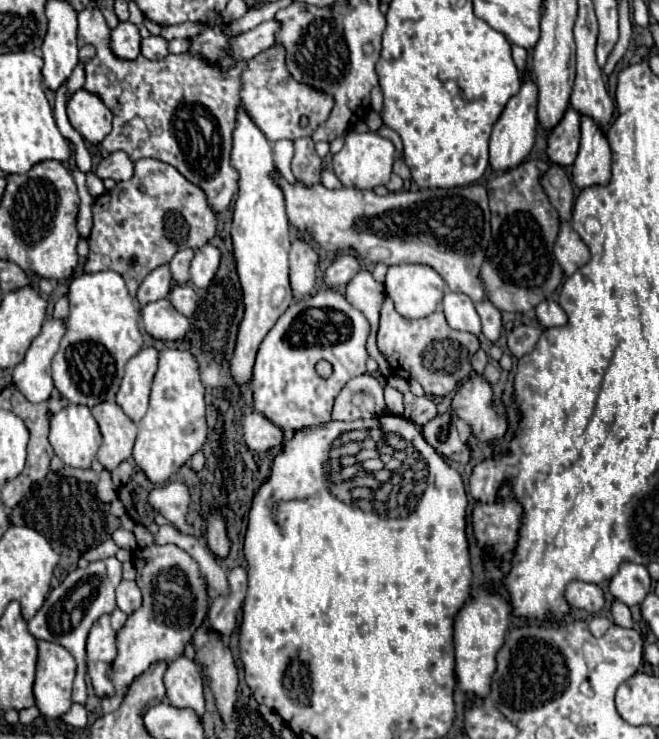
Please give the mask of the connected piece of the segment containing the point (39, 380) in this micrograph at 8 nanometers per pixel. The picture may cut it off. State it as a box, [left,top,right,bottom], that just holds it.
[13,319,65,403]

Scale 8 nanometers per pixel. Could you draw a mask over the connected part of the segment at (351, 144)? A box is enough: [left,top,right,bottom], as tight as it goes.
[333,131,395,189]

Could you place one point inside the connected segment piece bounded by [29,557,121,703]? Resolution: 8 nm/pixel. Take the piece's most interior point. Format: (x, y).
(84, 595)

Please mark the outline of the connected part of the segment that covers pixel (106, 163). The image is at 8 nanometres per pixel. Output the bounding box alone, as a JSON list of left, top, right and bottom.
[95,151,133,181]

